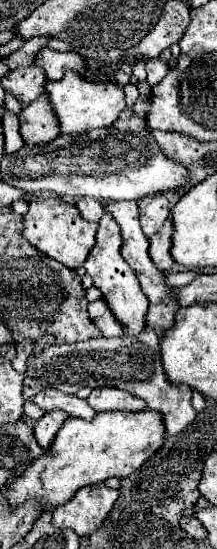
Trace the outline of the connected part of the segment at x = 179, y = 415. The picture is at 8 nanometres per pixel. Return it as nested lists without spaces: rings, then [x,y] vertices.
[[[144,328],[144,332],[136,336],[118,336],[118,338],[100,336],[86,342],[48,346],[36,352],[34,362],[26,370],[24,400],[34,400],[34,396],[44,388],[58,388],[66,394],[76,394],[78,388],[82,386],[90,388],[114,386],[144,398],[148,408],[162,412],[168,434],[178,434],[186,430],[196,418],[196,412],[190,404],[192,398],[190,386],[168,382],[160,358],[160,338],[156,336],[154,330],[148,328]]]

